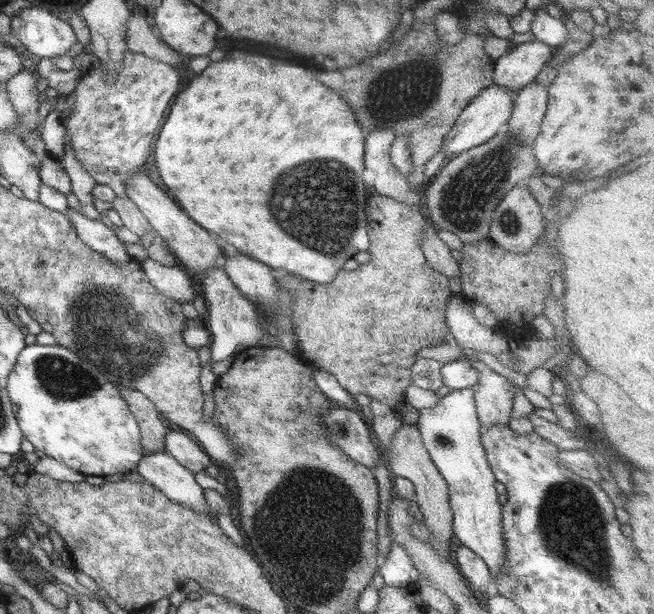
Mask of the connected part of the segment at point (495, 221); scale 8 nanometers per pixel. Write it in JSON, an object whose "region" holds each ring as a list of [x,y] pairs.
{"region":[[[519,184],[509,190],[498,203],[489,226],[489,238],[506,252],[520,254],[532,250],[538,236],[542,236],[542,212],[537,198],[525,187]]]}

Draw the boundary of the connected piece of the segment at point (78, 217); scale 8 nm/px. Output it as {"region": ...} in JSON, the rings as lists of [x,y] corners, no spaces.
{"region":[[[68,208],[66,214],[79,239],[92,250],[115,263],[127,263],[130,260],[124,243],[110,227],[106,227],[101,221],[86,218],[85,214],[76,209]]]}

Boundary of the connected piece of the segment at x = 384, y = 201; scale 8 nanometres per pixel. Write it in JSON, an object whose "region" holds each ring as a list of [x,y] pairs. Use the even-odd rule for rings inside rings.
{"region":[[[370,192],[367,197],[365,213],[369,217],[368,236],[371,243],[368,247],[370,260],[359,265],[355,270],[336,273],[334,280],[326,284],[318,284],[311,280],[304,280],[301,276],[291,275],[277,278],[279,288],[291,292],[294,302],[289,310],[292,324],[298,341],[300,362],[311,368],[319,368],[333,374],[351,395],[366,394],[371,398],[381,400],[392,410],[398,412],[403,405],[405,396],[403,390],[412,385],[410,378],[384,378],[378,376],[378,368],[394,366],[394,368],[410,368],[417,359],[415,354],[421,348],[436,346],[450,339],[445,312],[447,304],[454,293],[450,291],[448,277],[440,274],[426,260],[419,240],[423,235],[423,228],[428,226],[423,214],[416,208],[395,198]]]}

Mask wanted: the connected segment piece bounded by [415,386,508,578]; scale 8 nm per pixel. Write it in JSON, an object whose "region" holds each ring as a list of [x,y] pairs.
{"region":[[[476,386],[452,391],[432,408],[420,409],[419,420],[415,425],[432,463],[448,484],[455,542],[473,550],[495,578],[508,570],[501,524],[503,505],[498,502],[495,474],[488,465],[486,451],[482,447],[482,425],[477,414],[475,389]]]}

